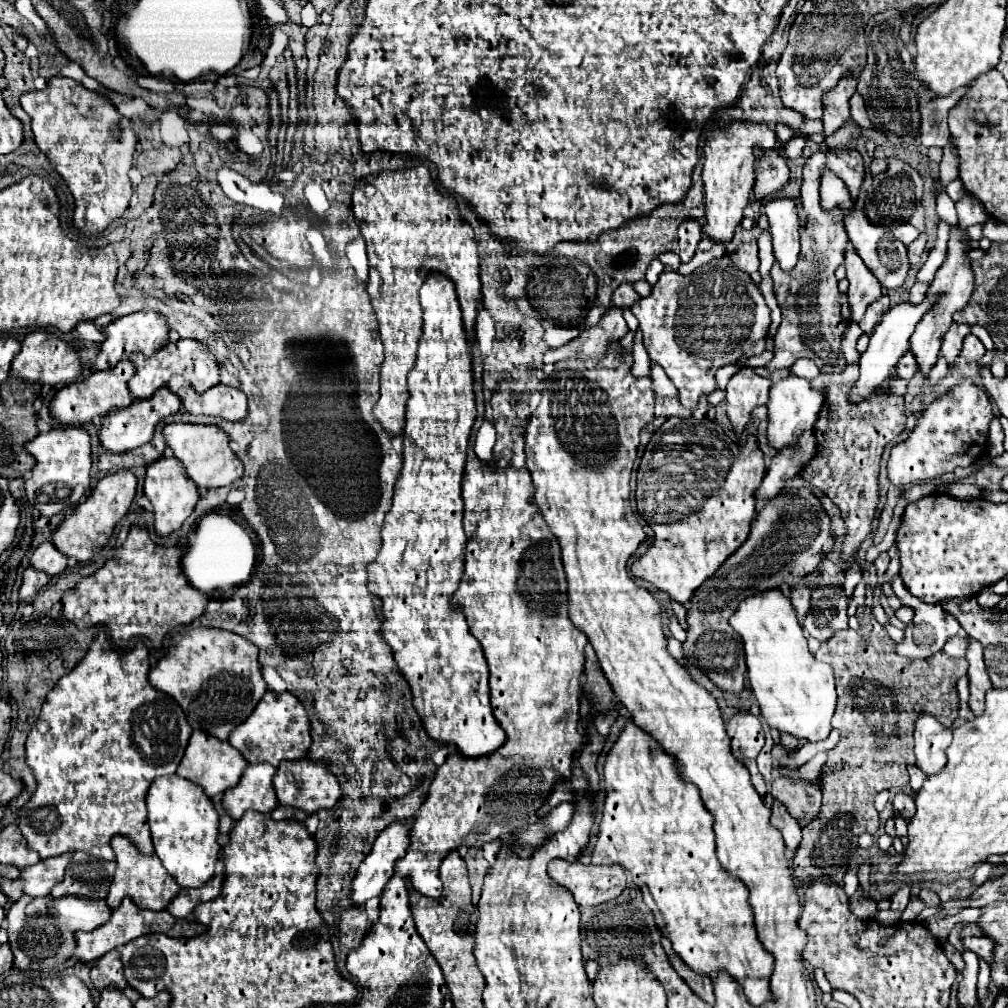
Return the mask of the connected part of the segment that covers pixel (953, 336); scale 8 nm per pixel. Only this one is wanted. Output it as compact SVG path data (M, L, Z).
M953 322L945 334L940 352L949 361L950 371L954 369L955 359L959 356L963 340L969 333L970 327L968 325Z

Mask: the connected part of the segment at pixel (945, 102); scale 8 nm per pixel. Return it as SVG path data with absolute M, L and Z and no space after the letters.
M971 83L963 89L957 89L949 93L947 97L933 97L927 105L923 105L921 111L921 123L919 123L919 139L925 147L945 147L949 143L949 129L947 129L947 113L953 109L969 91Z

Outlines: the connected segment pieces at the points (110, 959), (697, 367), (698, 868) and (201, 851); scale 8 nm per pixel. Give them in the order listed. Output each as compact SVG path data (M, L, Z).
M113 949L111 953L105 953L95 963L95 967L91 967L91 981L99 991L105 989L109 983L115 983L121 989L125 989L127 981L123 977L123 963L121 963L121 955L117 949Z
M733 265L733 285L729 289L715 289L711 293L705 293L701 297L693 299L681 299L679 291L671 291L667 295L667 271L661 273L657 285L653 287L653 293L645 299L641 299L637 305L631 307L633 315L639 319L639 329L643 331L643 345L657 365L661 365L667 373L667 377L673 381L679 393L679 401L687 409L697 409L701 395L711 395L715 387L715 371L723 365L731 365L739 361L741 357L753 357L761 355L765 351L765 341L769 333L769 307L763 299L763 293L759 291L757 283L753 283L751 275L735 269Z
M627 723L627 727L623 729L623 733L619 735L617 739L617 745L611 747L611 757L605 757L605 769L603 769L603 781L605 781L605 807L603 807L603 819L601 819L601 825L599 825L599 837L597 837L597 843L595 843L595 849L593 849L593 863L595 865L621 865L623 869L627 869L635 881L635 885L641 889L643 893L643 901L647 903L647 907L653 911L653 917L655 917L655 925L657 929L671 939L671 945L673 945L673 951L683 957L683 963L699 973L699 975L707 975L707 977L713 977L713 975L719 975L721 971L725 971L727 975L731 975L741 987L743 987L743 993L747 995L749 1003L751 1005L763 1005L767 1001L771 1001L771 987L769 987L769 979L771 979L771 973L773 973L773 955L769 951L765 951L765 947L757 941L757 933L755 933L755 923L753 923L753 911L751 911L751 905L747 901L749 893L747 893L747 887L743 885L743 881L739 881L737 877L731 877L729 873L725 873L725 869L721 869L721 863L715 855L715 833L711 829L711 817L707 815L707 811L703 809L703 803L701 803L701 797L699 797L699 791L693 787L693 785L687 785L683 783L683 779L679 777L675 765L673 765L673 759L667 757L653 741L653 737L645 731L639 731L635 723Z
M179 775L157 777L147 791L147 811L155 853L181 887L203 887L219 859L219 815L211 797L193 781Z

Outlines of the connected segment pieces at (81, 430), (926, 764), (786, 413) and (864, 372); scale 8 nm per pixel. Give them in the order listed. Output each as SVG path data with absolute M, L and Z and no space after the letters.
M57 427L49 433L39 433L27 443L27 451L37 459L31 477L25 481L27 499L31 503L79 501L91 485L91 439L85 427Z
M921 715L915 727L915 765L929 777L945 767L945 749L951 745L951 729L939 725L935 717Z
M791 373L787 379L773 383L771 393L769 393L769 403L767 403L767 409L769 409L767 437L769 437L771 445L779 451L779 449L795 443L803 431L809 431L815 425L821 407L823 407L823 395L819 391L815 391L807 379L801 379Z
M925 297L921 303L911 303L911 301L903 301L899 305L895 305L893 309L889 309L881 323L873 329L873 335L871 335L871 343L867 347L867 351L861 355L861 375L855 383L855 387L851 389L851 401L863 401L863 397L867 397L867 393L871 393L871 389L877 389L885 377L889 377L895 369L895 365L899 363L899 359L909 351L909 339L915 331L915 325L921 321L921 317L935 305L939 297L935 299L929 299Z

